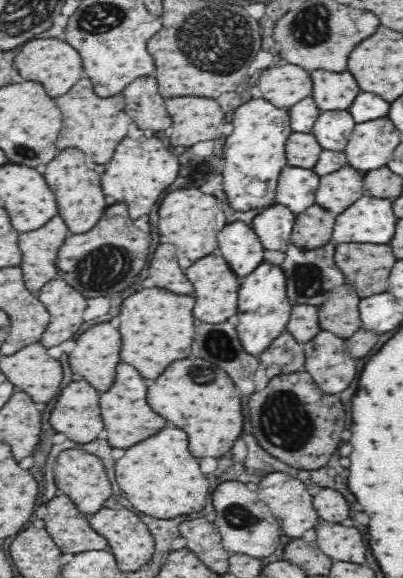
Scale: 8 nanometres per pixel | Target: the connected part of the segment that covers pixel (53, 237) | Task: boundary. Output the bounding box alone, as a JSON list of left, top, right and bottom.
[20,216,70,294]

